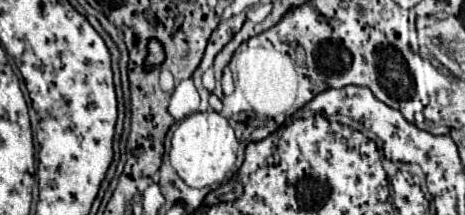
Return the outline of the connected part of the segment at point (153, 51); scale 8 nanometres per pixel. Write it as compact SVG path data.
M150 41L148 45L148 57L146 57L146 67L152 67L152 65L160 65L164 61L164 51L162 51L162 45L158 41Z

